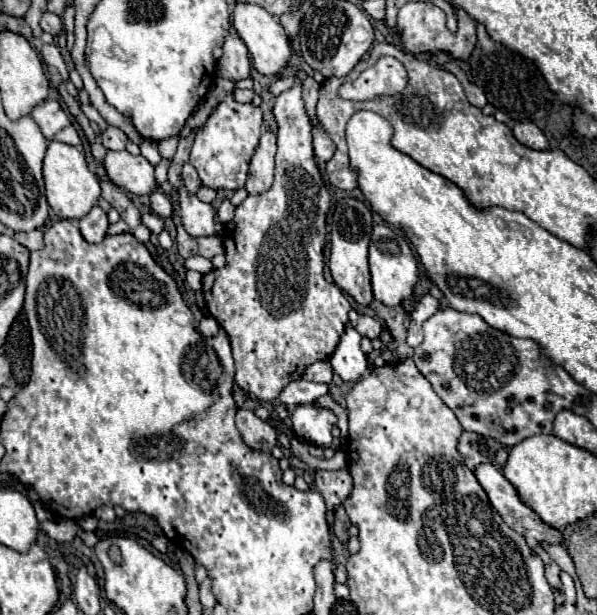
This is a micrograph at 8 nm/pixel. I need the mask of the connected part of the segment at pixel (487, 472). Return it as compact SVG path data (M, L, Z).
M493 464L475 466L473 472L475 472L477 482L487 492L491 506L499 512L499 516L505 520L509 528L513 528L515 532L527 538L535 538L537 542L563 544L563 534L547 526L531 508L527 508L519 500L517 490L509 484L509 480Z

